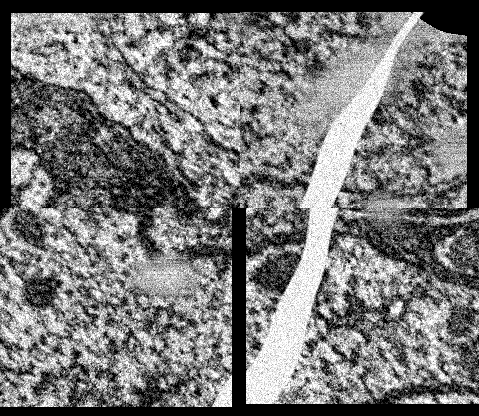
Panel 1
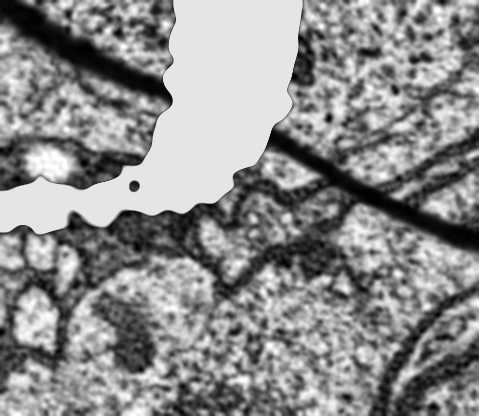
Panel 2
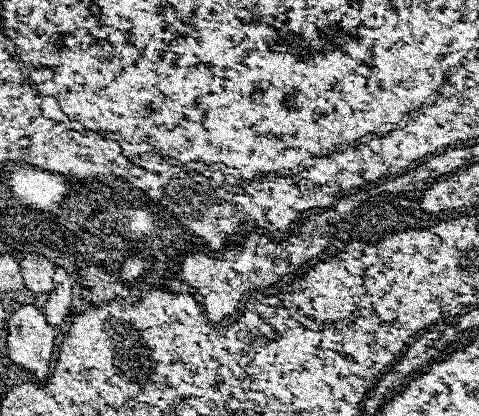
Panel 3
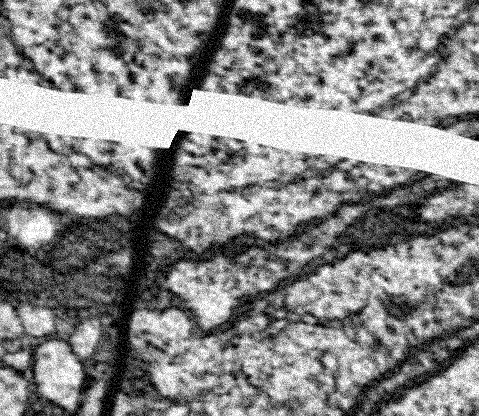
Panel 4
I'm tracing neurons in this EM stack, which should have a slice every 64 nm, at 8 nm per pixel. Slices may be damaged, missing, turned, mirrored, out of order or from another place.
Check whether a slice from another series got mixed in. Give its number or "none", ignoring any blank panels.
none

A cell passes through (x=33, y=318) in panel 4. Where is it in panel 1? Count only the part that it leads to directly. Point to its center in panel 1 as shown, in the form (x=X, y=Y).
(x=19, y=164)

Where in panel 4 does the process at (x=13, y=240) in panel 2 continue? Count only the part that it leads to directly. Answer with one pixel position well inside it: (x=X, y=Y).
(x=2, y=320)

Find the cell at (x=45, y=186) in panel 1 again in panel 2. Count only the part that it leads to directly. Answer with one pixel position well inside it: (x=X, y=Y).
(x=68, y=261)

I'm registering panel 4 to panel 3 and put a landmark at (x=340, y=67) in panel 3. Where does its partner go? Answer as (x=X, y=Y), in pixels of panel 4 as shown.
(x=321, y=53)

